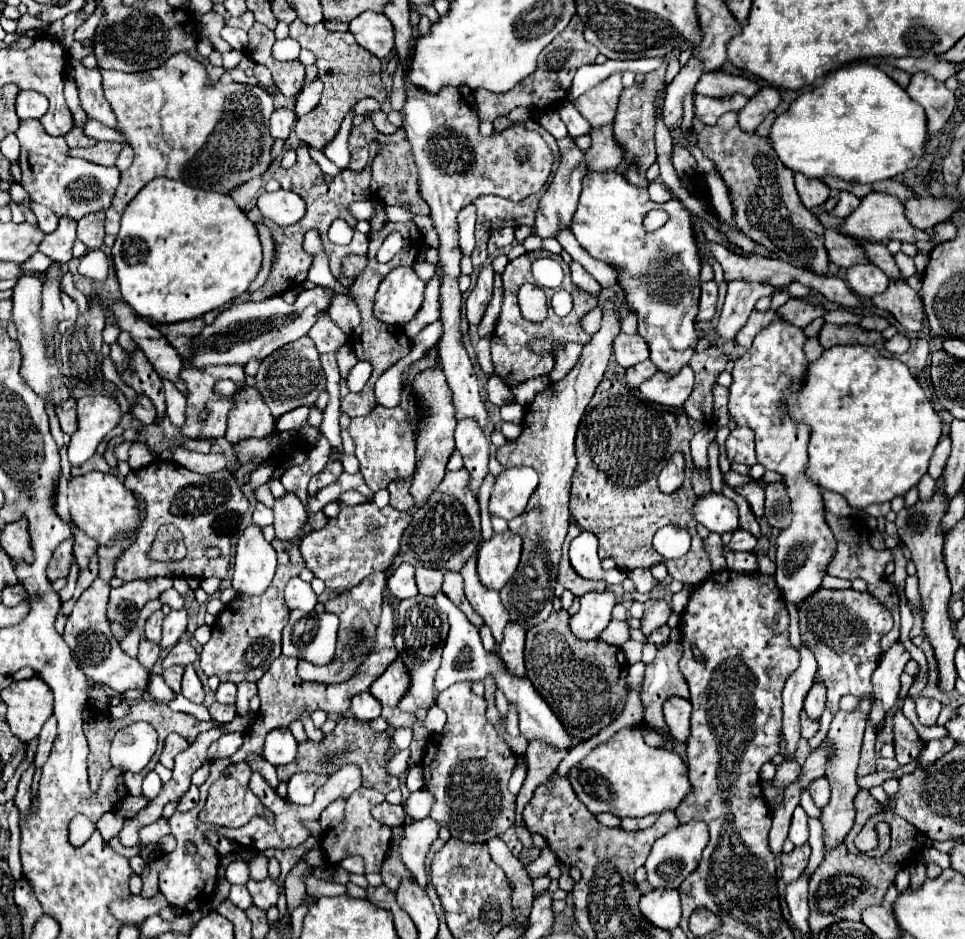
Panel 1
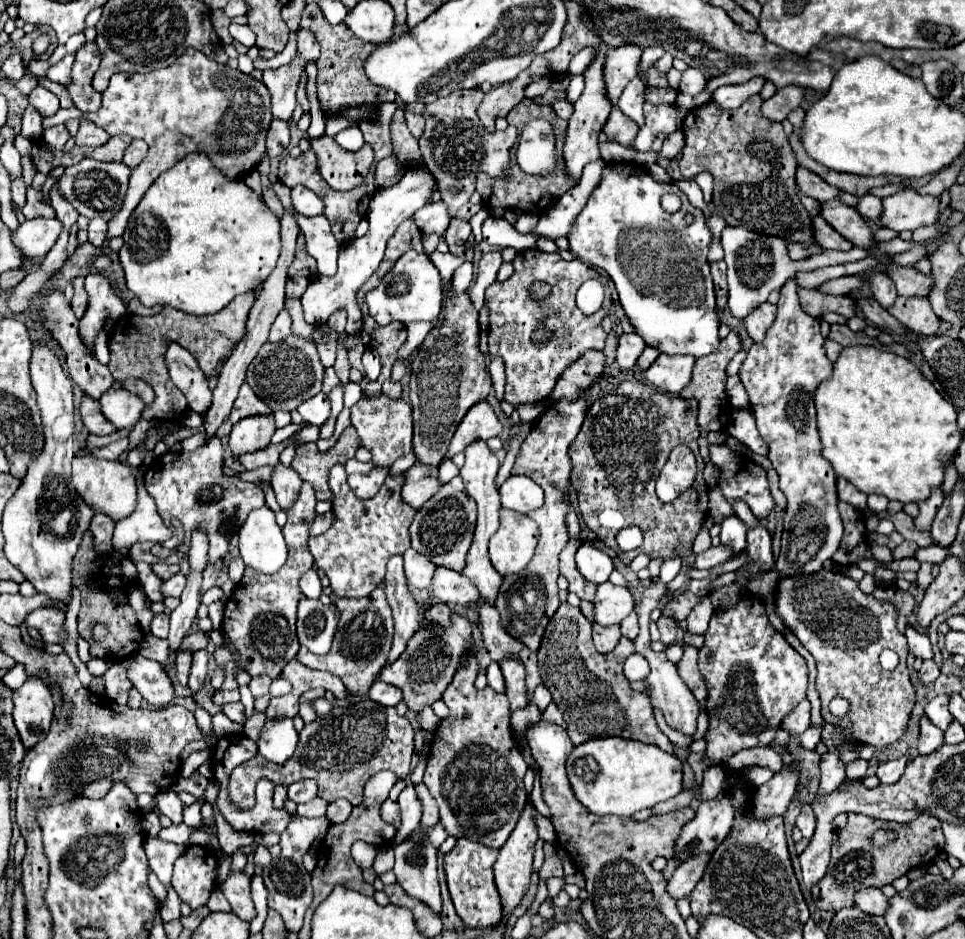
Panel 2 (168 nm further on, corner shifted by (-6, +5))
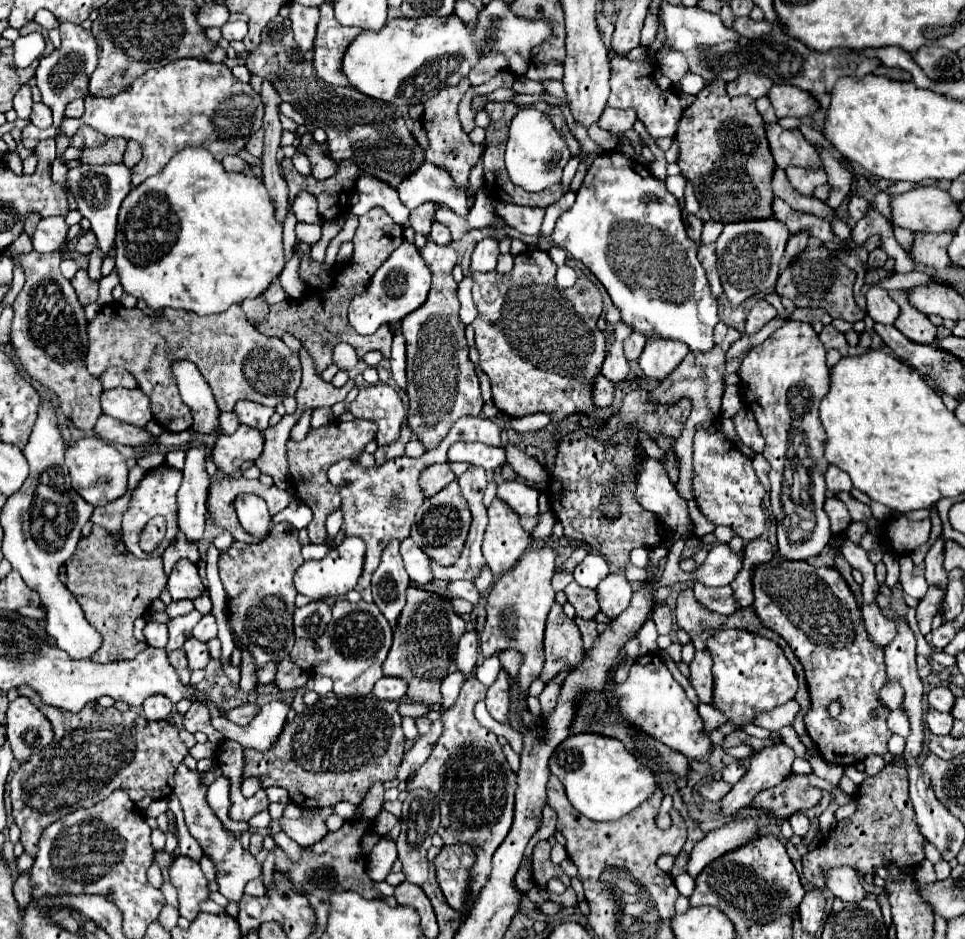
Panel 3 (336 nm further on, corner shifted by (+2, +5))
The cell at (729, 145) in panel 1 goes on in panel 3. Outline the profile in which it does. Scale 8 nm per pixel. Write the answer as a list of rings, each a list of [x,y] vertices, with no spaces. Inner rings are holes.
[[[711,82],[697,100],[683,110],[677,128],[681,174],[695,184],[695,196],[701,212],[715,222],[745,222],[767,220],[773,216],[771,178],[775,160],[767,142],[765,122],[755,108],[751,96],[727,98],[725,82]]]

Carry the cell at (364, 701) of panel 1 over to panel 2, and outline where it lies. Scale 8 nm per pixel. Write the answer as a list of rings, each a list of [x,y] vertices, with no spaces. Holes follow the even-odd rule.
[[[377,680],[375,686],[371,686],[371,690],[369,690],[369,698],[383,706],[397,706],[403,700],[403,692],[391,684]]]

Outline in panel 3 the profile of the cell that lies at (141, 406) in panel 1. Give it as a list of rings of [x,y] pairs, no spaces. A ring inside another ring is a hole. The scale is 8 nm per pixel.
[[[109,368],[101,374],[101,382],[103,382],[103,388],[105,390],[111,390],[111,388],[117,388],[117,386],[123,386],[123,388],[137,388],[137,382],[135,378],[123,370],[123,368]]]

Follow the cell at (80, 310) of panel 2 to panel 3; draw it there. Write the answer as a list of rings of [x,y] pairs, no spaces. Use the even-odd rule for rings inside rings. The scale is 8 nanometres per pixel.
[[[79,270],[73,278],[71,278],[71,284],[77,292],[77,298],[81,302],[81,306],[87,306],[87,304],[93,304],[97,300],[97,282],[93,282],[89,276],[87,276],[87,270]]]

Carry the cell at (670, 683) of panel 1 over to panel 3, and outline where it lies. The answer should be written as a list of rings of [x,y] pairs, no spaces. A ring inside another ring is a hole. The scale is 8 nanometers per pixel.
[[[707,650],[695,652],[695,658],[689,664],[689,682],[697,692],[699,702],[709,704],[713,698],[713,676],[711,676],[711,656]]]

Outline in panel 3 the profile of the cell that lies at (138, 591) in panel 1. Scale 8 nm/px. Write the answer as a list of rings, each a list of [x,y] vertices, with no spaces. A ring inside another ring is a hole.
[[[185,558],[179,560],[169,576],[167,590],[173,600],[183,600],[183,598],[195,600],[197,596],[201,596],[205,586],[197,574],[197,564],[193,564]]]

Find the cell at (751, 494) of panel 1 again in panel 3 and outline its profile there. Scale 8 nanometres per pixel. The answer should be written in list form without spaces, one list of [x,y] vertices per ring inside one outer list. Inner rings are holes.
[[[699,428],[695,432],[693,442],[693,468],[695,468],[695,480],[693,480],[693,492],[695,500],[701,508],[701,512],[713,522],[713,524],[727,524],[731,526],[743,540],[755,540],[761,536],[765,528],[765,514],[763,514],[763,498],[765,488],[761,486],[751,458],[743,456],[735,446],[725,442],[727,438],[721,432],[707,432]],[[707,440],[719,440],[717,446],[707,444]]]

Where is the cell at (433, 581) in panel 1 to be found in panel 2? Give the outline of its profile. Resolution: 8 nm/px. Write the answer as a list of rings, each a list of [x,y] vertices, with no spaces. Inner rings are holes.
[[[437,568],[433,578],[433,594],[443,604],[473,604],[477,602],[479,590],[461,572]]]

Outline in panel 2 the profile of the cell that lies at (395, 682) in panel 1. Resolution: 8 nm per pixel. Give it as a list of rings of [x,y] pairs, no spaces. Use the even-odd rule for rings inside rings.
[[[453,612],[449,626],[419,628],[407,642],[407,650],[395,662],[381,670],[381,680],[401,688],[403,702],[409,706],[409,710],[421,712],[443,696],[455,672],[461,668],[463,656],[467,656],[467,650],[471,650],[471,644],[471,622],[465,616]]]

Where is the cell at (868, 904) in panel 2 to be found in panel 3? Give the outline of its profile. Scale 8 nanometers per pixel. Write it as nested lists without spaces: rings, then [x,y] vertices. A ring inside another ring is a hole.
[[[849,866],[831,868],[829,876],[827,876],[827,888],[833,892],[835,898],[841,898],[843,902],[865,900],[865,888],[859,882],[855,870]]]

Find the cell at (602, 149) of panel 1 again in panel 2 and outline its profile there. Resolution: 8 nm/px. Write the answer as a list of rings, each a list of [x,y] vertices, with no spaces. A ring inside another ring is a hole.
[[[619,108],[611,110],[609,120],[607,120],[605,128],[603,128],[603,132],[611,140],[619,142],[621,146],[631,146],[633,140],[635,140],[635,136],[637,136],[637,130],[639,130],[639,126],[631,118],[627,118]]]

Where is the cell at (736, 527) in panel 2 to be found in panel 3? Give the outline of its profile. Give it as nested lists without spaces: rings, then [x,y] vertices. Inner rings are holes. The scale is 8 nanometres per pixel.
[[[715,544],[709,550],[705,562],[697,570],[693,570],[689,574],[689,578],[691,578],[691,582],[701,582],[703,586],[727,586],[727,584],[731,584],[731,580],[735,578],[735,574],[739,572],[741,566],[743,566],[743,552],[733,552],[729,544]]]

